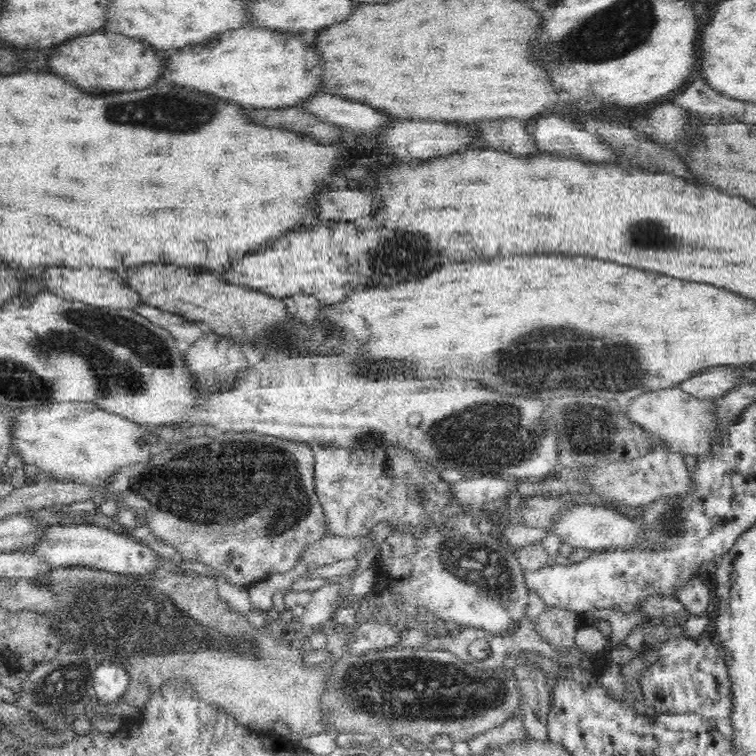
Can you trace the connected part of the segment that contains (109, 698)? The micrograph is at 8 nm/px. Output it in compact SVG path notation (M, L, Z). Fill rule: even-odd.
M106 660L96 668L93 680L94 703L102 705L114 704L114 701L121 700L131 684L128 667L112 660Z

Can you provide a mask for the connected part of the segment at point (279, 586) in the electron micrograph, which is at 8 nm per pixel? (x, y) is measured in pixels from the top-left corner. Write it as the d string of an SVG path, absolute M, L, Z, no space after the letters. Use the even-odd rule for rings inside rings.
M303 560L288 573L277 573L248 586L251 604L259 611L269 613L273 608L272 597L276 594L276 590L288 590L296 580L306 578L308 570L308 564Z

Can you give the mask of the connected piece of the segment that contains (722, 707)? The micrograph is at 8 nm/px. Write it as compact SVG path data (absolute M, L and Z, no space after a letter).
M684 638L668 640L655 652L648 652L648 671L640 682L644 705L658 713L698 713L710 719L732 743L730 722L732 687L723 649L716 639Z

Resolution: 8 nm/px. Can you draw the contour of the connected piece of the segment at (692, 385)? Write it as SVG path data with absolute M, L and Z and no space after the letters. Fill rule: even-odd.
M722 365L698 372L691 379L684 380L679 387L696 398L714 401L738 387L744 382L743 379L744 374L740 369Z

